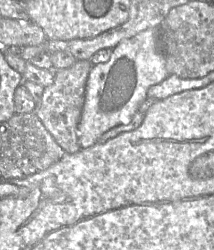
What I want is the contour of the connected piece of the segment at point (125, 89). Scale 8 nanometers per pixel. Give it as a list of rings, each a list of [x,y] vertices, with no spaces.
[[[159,27],[146,29],[121,41],[112,49],[112,55],[107,62],[93,65],[89,72],[77,126],[80,147],[91,147],[106,131],[130,121],[147,98],[148,89],[168,76],[165,58],[160,51]]]

